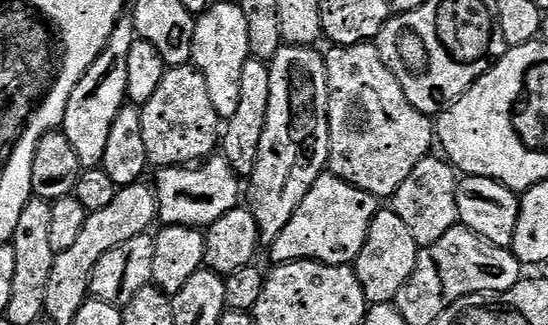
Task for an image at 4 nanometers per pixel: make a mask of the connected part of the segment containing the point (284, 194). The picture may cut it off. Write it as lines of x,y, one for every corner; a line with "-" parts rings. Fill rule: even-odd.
284,45
270,59
270,101
268,120
262,133
262,145
256,167
252,170
252,203
250,210
256,216
260,232
266,237
275,237
290,221
294,209
302,205
302,197
310,193
314,181
325,174
330,149
330,125
328,124
328,60
316,52
312,45

